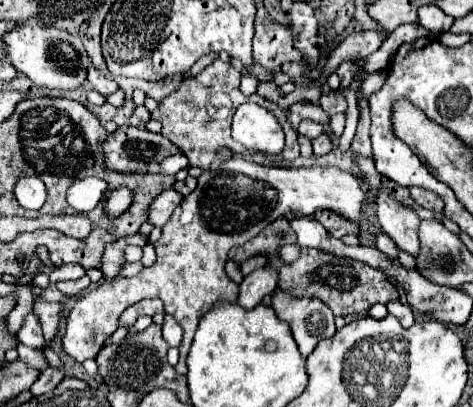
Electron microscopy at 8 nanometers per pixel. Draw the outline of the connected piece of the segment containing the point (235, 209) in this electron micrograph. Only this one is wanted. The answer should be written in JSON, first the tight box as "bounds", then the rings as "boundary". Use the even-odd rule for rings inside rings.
{"bounds":[62,160,368,374],"boundary":[[[246,160],[212,164],[198,178],[196,190],[184,196],[172,218],[162,226],[162,236],[154,244],[158,252],[154,266],[144,268],[132,278],[104,282],[74,302],[66,316],[66,334],[62,336],[64,354],[76,362],[94,358],[104,346],[104,340],[116,330],[118,316],[128,306],[144,298],[160,298],[166,312],[172,314],[184,330],[176,370],[186,374],[186,356],[200,318],[218,302],[236,302],[238,298],[238,284],[224,272],[232,246],[242,246],[280,216],[292,220],[312,216],[316,210],[330,210],[354,224],[362,224],[362,206],[366,204],[366,196],[368,194],[360,186],[360,180],[336,166],[266,168]],[[186,244],[190,244],[188,252]]]}

